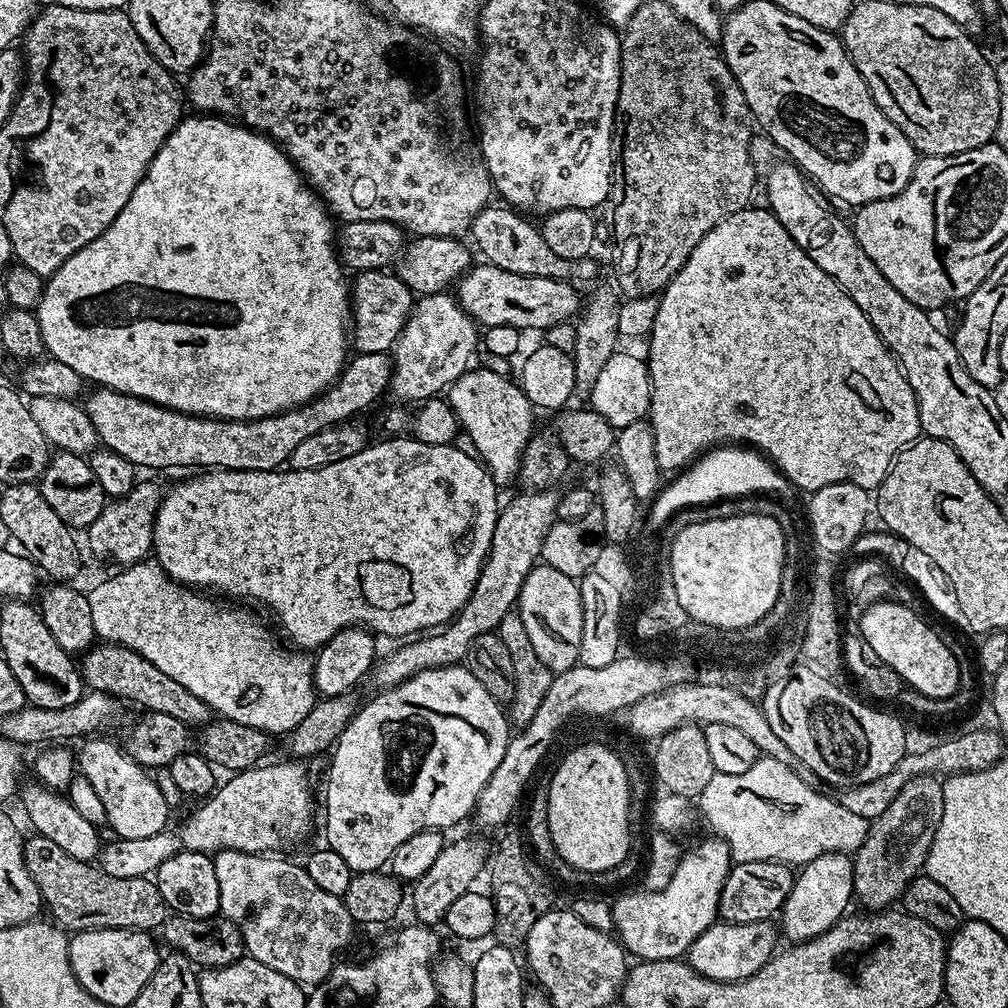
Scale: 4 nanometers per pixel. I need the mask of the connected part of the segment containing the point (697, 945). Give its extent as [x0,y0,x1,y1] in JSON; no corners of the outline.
[686,919,778,982]

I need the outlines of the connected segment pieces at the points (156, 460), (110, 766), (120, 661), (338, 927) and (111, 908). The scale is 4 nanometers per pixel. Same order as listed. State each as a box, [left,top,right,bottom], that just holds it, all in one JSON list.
[[84,353,393,472],[78,740,168,840],[79,642,214,730],[213,850,356,986],[24,834,170,932]]

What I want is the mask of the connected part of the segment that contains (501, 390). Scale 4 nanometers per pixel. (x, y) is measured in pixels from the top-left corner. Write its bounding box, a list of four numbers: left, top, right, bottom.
[446,366,534,486]

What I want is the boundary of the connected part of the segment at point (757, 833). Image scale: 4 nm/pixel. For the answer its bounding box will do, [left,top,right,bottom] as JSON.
[698,756,870,866]

